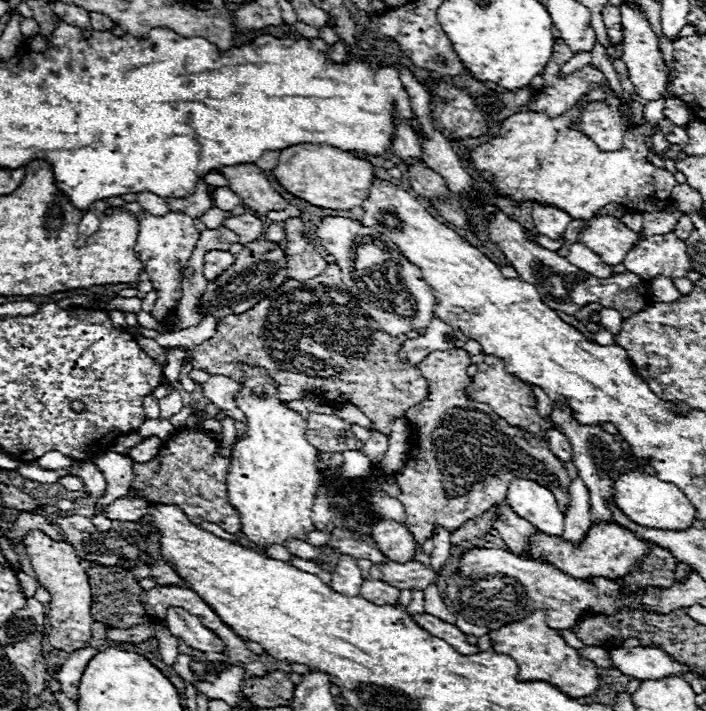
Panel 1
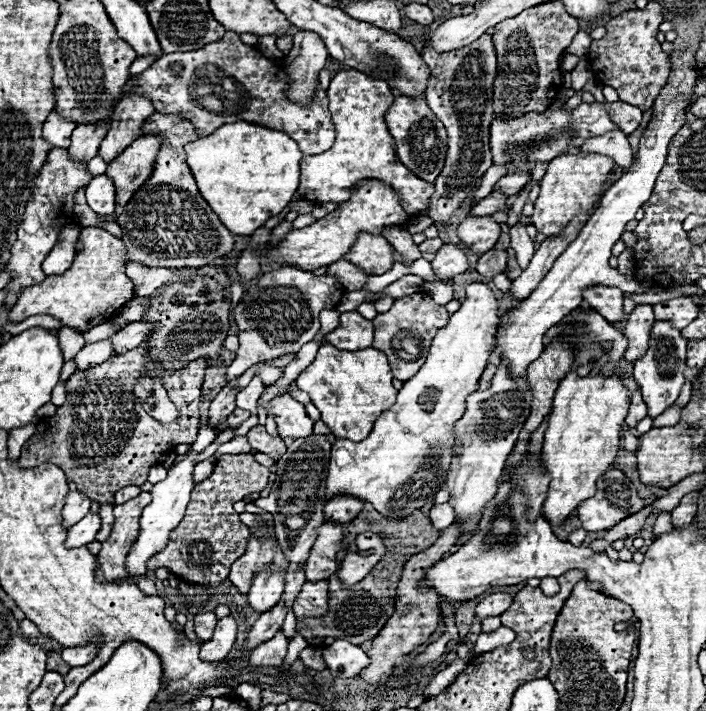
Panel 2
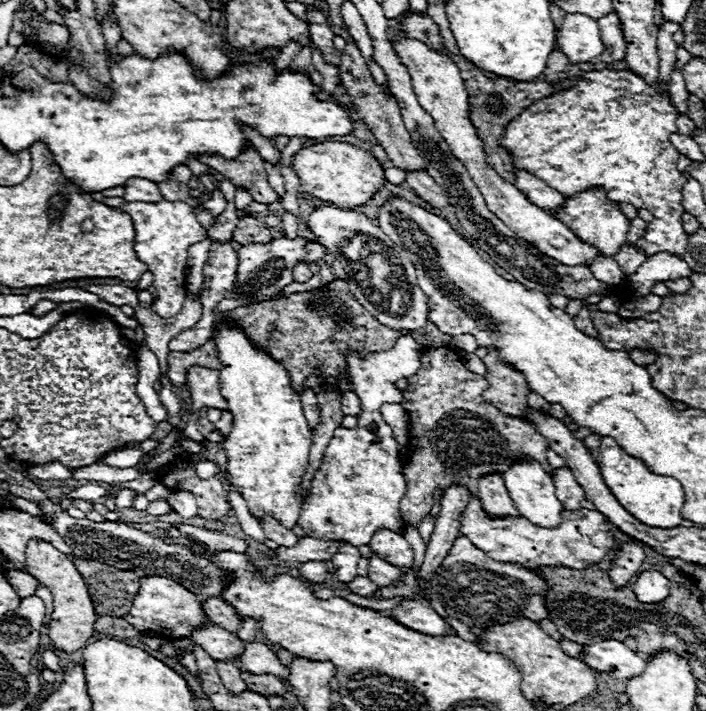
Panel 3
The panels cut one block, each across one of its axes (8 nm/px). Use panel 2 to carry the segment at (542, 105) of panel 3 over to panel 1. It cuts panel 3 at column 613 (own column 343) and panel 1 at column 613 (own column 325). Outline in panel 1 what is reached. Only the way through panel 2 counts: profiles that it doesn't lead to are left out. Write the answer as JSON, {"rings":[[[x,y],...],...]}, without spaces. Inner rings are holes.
{"rings":[[[570,108],[558,118],[518,112],[502,122],[498,136],[470,150],[468,160],[478,174],[490,174],[490,184],[498,196],[514,202],[556,204],[556,208],[564,208],[574,220],[588,220],[610,202],[644,212],[658,212],[670,204],[670,192],[678,182],[668,170],[646,162],[648,146],[644,136],[654,134],[648,124],[638,128],[628,126],[622,150],[600,152],[588,136],[568,126],[574,118],[580,118],[578,108]]]}

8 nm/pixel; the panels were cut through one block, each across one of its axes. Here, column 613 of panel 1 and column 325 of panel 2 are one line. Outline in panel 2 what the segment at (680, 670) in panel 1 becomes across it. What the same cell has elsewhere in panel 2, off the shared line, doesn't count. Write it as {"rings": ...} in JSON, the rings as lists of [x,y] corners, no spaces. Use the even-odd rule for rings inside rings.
{"rings":[[[334,640],[324,652],[322,652],[326,666],[332,672],[338,672],[342,678],[350,678],[360,674],[362,668],[366,668],[370,664],[370,658],[366,656],[366,652],[356,646],[350,644],[346,640]]]}

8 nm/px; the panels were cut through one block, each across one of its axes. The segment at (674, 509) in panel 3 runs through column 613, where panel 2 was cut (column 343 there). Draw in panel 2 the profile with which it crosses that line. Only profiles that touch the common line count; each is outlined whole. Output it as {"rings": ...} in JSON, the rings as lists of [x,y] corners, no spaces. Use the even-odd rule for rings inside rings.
{"rings":[[[474,282],[466,288],[466,298],[462,300],[462,306],[458,312],[450,316],[448,326],[440,328],[440,332],[434,336],[430,352],[426,356],[426,362],[418,370],[418,374],[412,380],[406,380],[402,390],[398,390],[396,406],[388,408],[378,420],[374,430],[368,438],[362,442],[350,442],[344,438],[338,438],[332,446],[332,460],[330,460],[330,472],[326,480],[326,498],[330,500],[336,494],[352,494],[364,502],[374,504],[374,508],[382,516],[394,516],[404,518],[410,516],[414,510],[426,506],[434,500],[434,494],[444,484],[446,470],[450,466],[452,458],[452,428],[456,420],[462,418],[466,410],[466,396],[472,394],[478,386],[478,380],[488,364],[490,350],[494,348],[494,332],[498,328],[498,302],[494,292],[482,284]]]}

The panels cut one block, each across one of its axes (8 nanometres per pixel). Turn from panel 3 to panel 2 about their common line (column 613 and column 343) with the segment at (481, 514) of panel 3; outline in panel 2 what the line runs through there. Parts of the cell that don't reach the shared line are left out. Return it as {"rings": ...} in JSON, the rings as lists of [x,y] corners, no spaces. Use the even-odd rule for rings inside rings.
{"rings":[[[336,522],[322,524],[306,562],[306,580],[326,580],[332,576],[338,568],[336,554],[344,548],[348,548],[348,540],[344,538],[342,526]]]}

